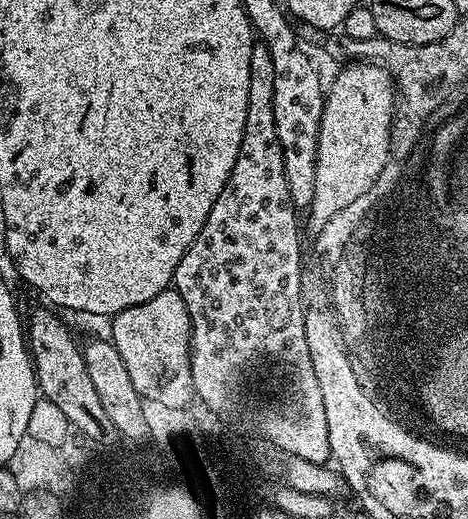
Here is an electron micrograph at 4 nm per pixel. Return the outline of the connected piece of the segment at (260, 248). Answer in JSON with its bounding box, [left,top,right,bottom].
[172,42,332,465]

